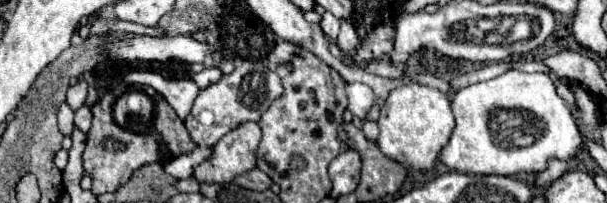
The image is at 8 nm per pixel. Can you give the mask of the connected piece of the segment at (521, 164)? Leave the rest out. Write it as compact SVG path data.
M512 69L496 79L464 87L452 97L452 113L456 117L456 127L450 143L440 153L440 161L458 173L536 175L548 167L550 159L568 161L576 157L578 149L582 147L582 135L572 117L572 109L556 93L556 85L546 73L522 73Z

